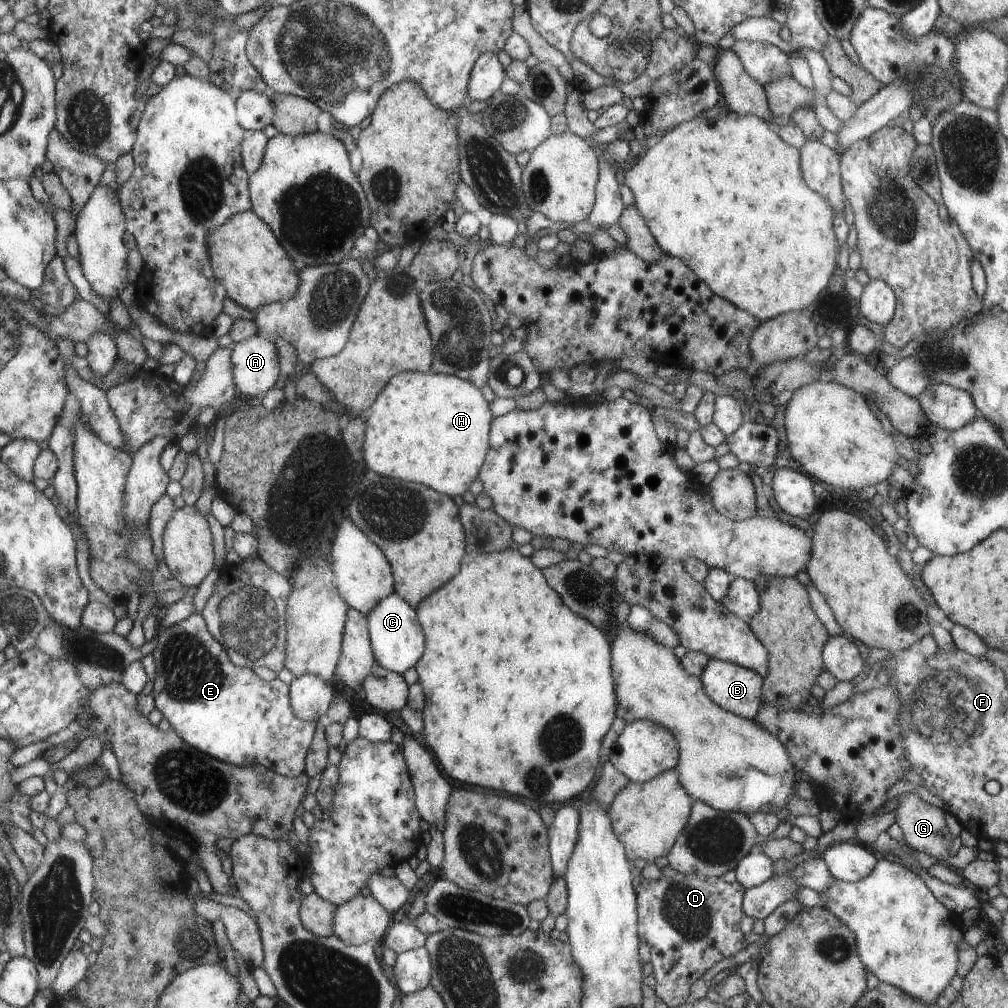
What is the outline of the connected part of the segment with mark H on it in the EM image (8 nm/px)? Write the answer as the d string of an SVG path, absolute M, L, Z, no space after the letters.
M430 371L395 375L371 406L364 465L382 476L433 488L449 497L473 489L471 482L489 451L491 412L475 385Z

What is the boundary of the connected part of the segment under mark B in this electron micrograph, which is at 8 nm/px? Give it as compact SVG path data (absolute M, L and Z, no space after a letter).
M711 659L705 670L703 670L700 680L707 696L715 704L721 706L723 710L748 720L754 720L755 716L758 715L763 684L762 677L757 672L731 662Z

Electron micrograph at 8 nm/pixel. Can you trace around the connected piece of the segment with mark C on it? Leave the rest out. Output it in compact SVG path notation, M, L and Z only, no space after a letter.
M391 592L369 614L367 624L377 663L387 671L403 674L418 663L425 651L425 634L419 625L415 608L407 604L399 594Z

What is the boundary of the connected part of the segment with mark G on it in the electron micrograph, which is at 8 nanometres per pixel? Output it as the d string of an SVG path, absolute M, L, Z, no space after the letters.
M911 792L897 796L893 809L895 822L901 832L903 841L911 849L931 855L937 862L948 856L951 834L944 822L944 811L924 802Z

